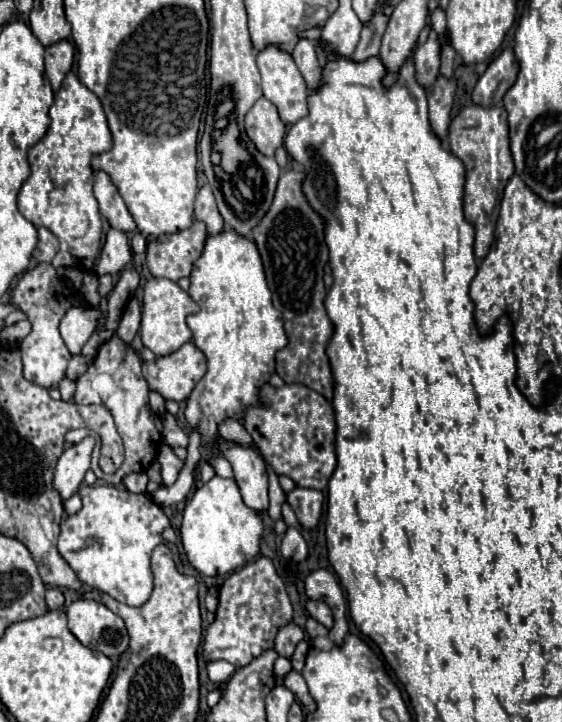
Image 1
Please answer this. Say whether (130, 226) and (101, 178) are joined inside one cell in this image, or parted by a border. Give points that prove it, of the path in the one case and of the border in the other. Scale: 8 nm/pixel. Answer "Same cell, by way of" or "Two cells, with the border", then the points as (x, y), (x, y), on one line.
Same cell, by way of (117, 222)

